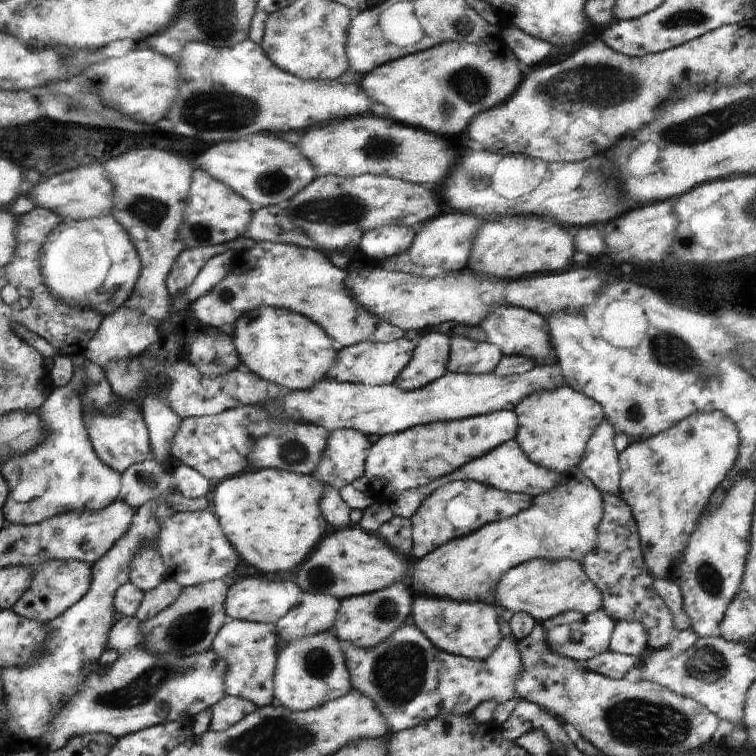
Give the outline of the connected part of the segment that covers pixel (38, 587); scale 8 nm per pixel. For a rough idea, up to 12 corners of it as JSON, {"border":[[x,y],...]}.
{"border":[[85,561],[28,568],[31,587],[14,606],[23,618],[54,621],[83,601],[95,578]]}

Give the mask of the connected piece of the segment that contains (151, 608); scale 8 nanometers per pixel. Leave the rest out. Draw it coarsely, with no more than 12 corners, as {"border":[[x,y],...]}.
{"border":[[165,578],[145,594],[137,618],[155,618],[180,597],[183,588]]}

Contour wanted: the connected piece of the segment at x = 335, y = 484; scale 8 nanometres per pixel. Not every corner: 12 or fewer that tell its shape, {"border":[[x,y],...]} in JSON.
{"border":[[327,434],[314,476],[340,490],[366,474],[369,438]]}

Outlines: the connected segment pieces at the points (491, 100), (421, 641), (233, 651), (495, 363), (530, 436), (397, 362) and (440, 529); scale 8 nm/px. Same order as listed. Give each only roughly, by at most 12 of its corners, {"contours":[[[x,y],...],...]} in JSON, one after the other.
{"contours":[[[446,42],[362,76],[377,111],[440,136],[504,102],[504,45]],[[409,623],[342,642],[354,688],[396,735],[515,698],[512,635],[485,660]],[[230,619],[211,650],[226,694],[275,700],[274,623]],[[454,337],[449,370],[495,373],[502,361],[498,347]],[[566,384],[529,395],[515,440],[537,466],[579,465],[606,417]],[[365,341],[342,349],[328,378],[364,385],[394,383],[416,341]],[[453,481],[411,519],[412,560],[528,509],[532,496]]]}

